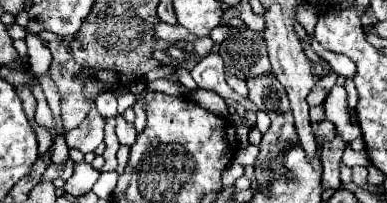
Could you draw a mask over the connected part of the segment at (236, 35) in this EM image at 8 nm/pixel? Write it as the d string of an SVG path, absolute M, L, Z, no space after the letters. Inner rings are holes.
M231 27L227 39L219 45L219 55L225 61L225 73L243 81L271 73L267 45L261 33Z

